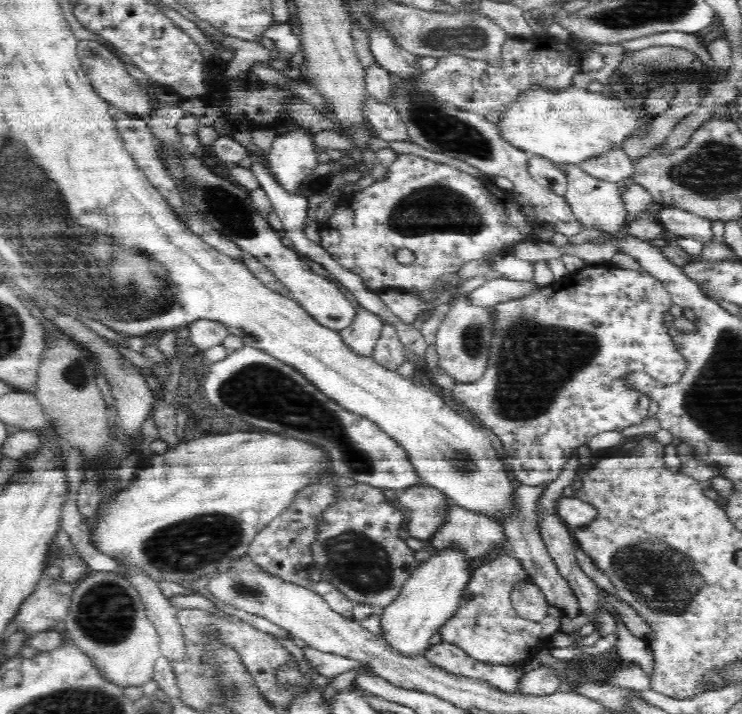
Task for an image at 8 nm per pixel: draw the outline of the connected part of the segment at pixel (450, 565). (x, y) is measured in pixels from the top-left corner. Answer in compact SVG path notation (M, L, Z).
M439 553L414 571L400 595L379 613L379 637L394 653L406 659L423 657L431 645L431 638L458 610L462 590L472 576L469 567L460 553Z

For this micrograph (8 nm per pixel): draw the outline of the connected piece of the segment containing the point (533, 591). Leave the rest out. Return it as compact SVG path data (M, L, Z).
M530 579L516 580L511 585L509 599L518 616L537 624L546 619L548 611L552 609L540 588Z

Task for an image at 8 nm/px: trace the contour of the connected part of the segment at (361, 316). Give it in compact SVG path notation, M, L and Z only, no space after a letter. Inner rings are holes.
M359 305L354 306L354 318L352 322L339 331L342 338L358 354L371 356L374 350L377 338L386 326L381 320L381 314L368 310L368 308Z

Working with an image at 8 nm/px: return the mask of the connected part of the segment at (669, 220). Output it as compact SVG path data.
M664 206L658 212L664 228L677 236L692 237L700 244L710 244L714 240L714 230L712 230L712 219L682 212L674 208Z

